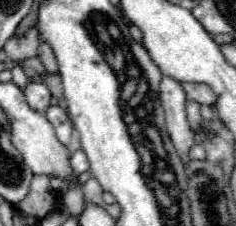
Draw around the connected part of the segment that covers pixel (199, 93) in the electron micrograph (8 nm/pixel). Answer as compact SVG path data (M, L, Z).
M183 84L183 88L185 88L185 94L187 94L187 98L191 98L191 100L195 100L195 102L199 102L199 104L215 104L215 92L211 90L211 88L207 88L207 84Z

